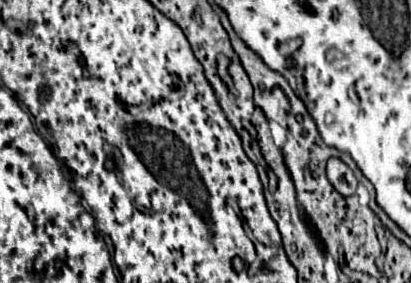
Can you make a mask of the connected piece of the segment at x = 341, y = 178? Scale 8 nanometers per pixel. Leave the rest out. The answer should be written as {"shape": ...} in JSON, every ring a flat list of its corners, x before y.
{"shape":[[331,157,327,161,327,177,331,181,331,185,343,195,349,197,355,193,357,189,357,177,353,175,353,171,337,157]]}

